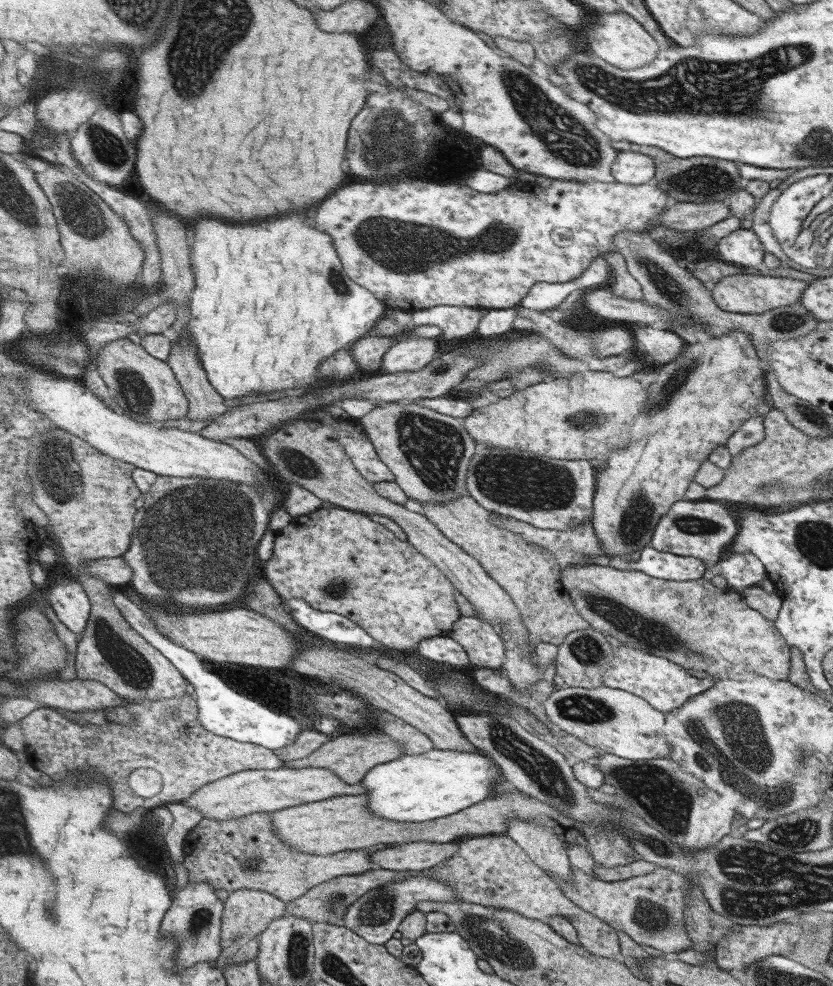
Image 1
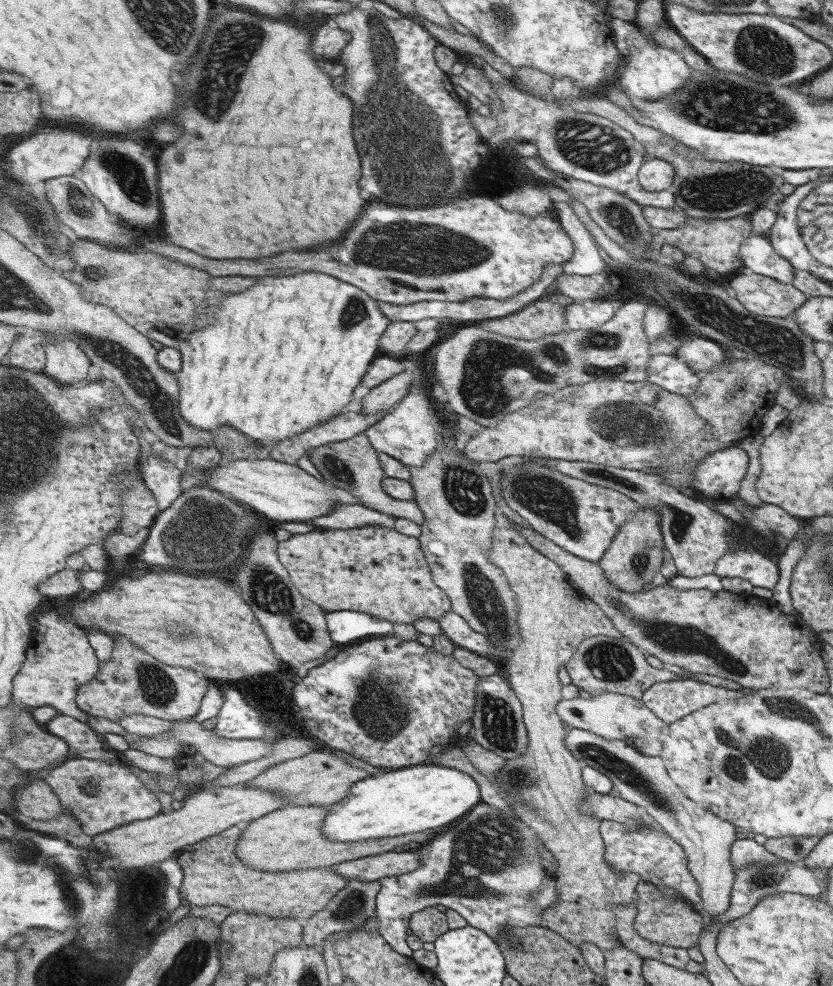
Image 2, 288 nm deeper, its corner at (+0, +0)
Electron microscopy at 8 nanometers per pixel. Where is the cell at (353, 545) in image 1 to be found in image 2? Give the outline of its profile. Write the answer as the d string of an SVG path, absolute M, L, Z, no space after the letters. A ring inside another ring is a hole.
M367 524L361 528L317 528L307 534L293 534L293 538L279 544L279 562L287 568L295 588L303 598L313 600L321 606L323 612L361 612L377 620L393 624L415 626L417 620L441 620L451 612L451 600L437 584L431 582L427 558L421 550L421 544L413 536L395 532L393 528Z

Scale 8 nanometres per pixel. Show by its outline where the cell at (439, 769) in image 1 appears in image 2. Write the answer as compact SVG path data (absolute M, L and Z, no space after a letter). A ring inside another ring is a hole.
M415 764L385 770L385 774L371 774L365 780L359 780L351 790L351 796L331 808L325 822L325 834L331 840L351 842L429 832L471 812L471 806L479 802L479 792L481 788L477 788L477 780L457 768Z

